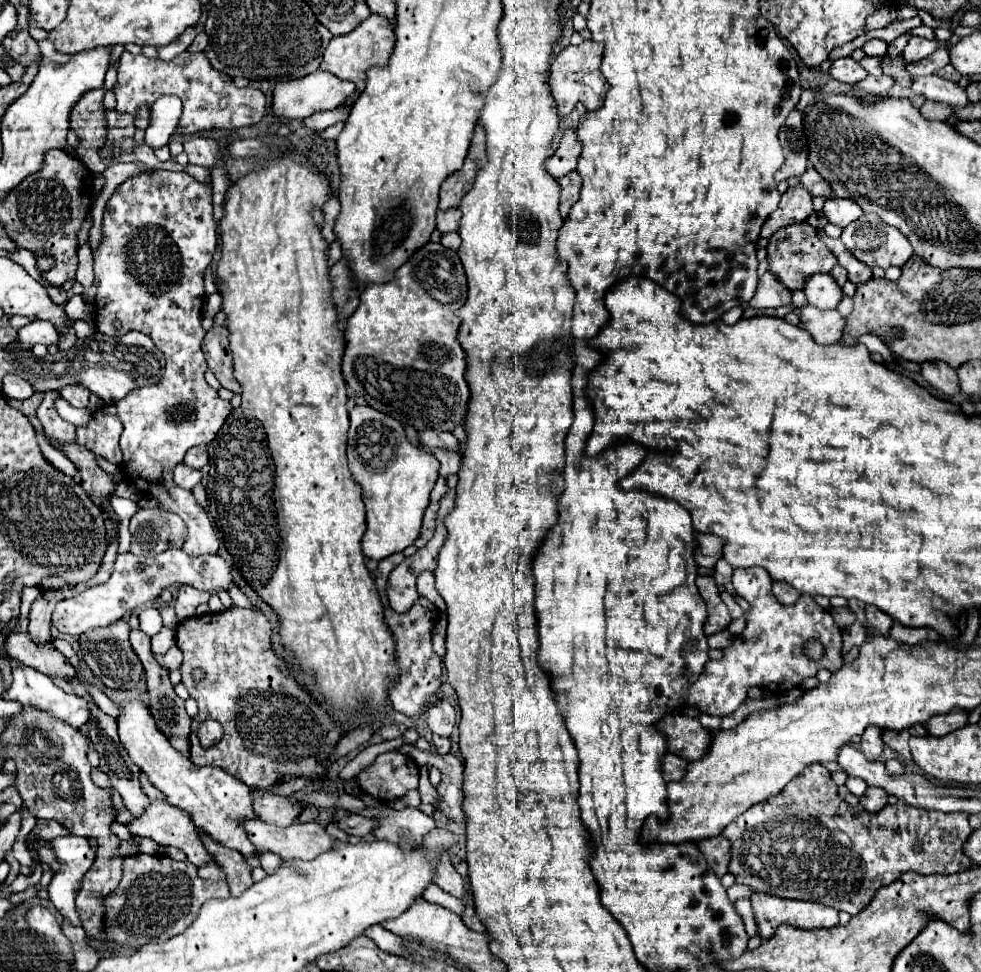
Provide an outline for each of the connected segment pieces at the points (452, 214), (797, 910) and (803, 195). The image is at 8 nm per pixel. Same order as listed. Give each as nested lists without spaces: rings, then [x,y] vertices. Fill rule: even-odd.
[[[452,207],[452,209],[438,209],[436,213],[436,221],[438,221],[438,231],[440,233],[448,233],[448,231],[458,231],[458,221],[460,221],[460,209]]]
[[[754,893],[750,901],[762,939],[772,937],[776,927],[782,923],[802,929],[822,929],[838,925],[838,911],[822,903],[780,899],[766,893]]]
[[[788,187],[788,191],[782,195],[778,209],[766,219],[762,225],[760,237],[772,237],[774,231],[780,227],[792,225],[792,223],[802,223],[808,219],[812,213],[812,195],[804,191],[804,187]]]

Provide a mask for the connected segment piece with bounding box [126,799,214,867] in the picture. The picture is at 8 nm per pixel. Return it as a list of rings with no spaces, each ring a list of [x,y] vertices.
[[[160,799],[150,801],[150,805],[144,809],[144,813],[138,815],[138,817],[132,817],[132,821],[128,821],[126,827],[128,827],[128,831],[130,831],[132,835],[150,837],[150,839],[154,839],[158,845],[170,845],[170,847],[182,849],[182,851],[186,853],[186,857],[188,857],[196,867],[200,867],[200,865],[204,865],[204,863],[208,863],[208,861],[214,861],[214,859],[204,851],[204,845],[200,843],[200,837],[196,835],[196,825],[192,823],[190,815],[188,815],[186,811],[180,811],[180,809],[172,807],[172,805],[168,805],[166,801],[160,801]]]

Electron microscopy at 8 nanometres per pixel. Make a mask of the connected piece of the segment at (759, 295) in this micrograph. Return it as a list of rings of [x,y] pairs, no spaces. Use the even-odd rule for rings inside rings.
[[[766,271],[760,277],[758,291],[750,299],[750,305],[756,309],[768,309],[768,307],[776,309],[780,305],[790,305],[790,295],[792,291],[788,291],[788,287],[784,287],[784,283],[780,283],[780,279],[772,271]]]

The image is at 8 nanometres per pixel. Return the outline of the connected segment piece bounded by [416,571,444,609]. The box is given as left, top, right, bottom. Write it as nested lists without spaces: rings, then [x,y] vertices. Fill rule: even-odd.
[[[422,571],[418,575],[418,583],[416,585],[418,585],[418,593],[422,597],[426,597],[428,601],[432,601],[438,609],[444,609],[444,599],[440,597],[440,593],[434,587],[434,573],[432,571]]]

